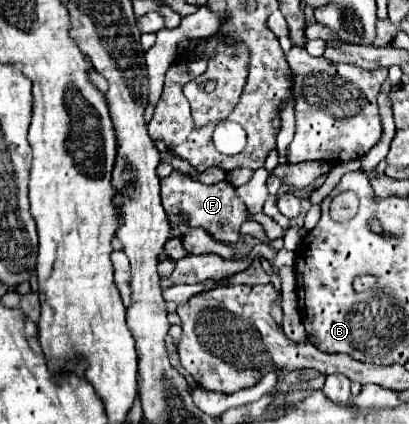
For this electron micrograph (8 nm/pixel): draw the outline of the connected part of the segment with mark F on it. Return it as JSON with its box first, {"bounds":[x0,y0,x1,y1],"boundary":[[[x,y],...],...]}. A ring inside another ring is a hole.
{"bounds":[160,171,248,243],"boundary":[[[172,171],[160,183],[162,183],[162,205],[170,215],[170,225],[174,227],[174,235],[182,237],[192,227],[204,227],[216,241],[222,243],[234,243],[240,237],[240,225],[246,221],[248,213],[228,181],[206,185],[194,177],[182,175],[180,171]],[[178,211],[188,213],[188,219],[180,221]]]}

